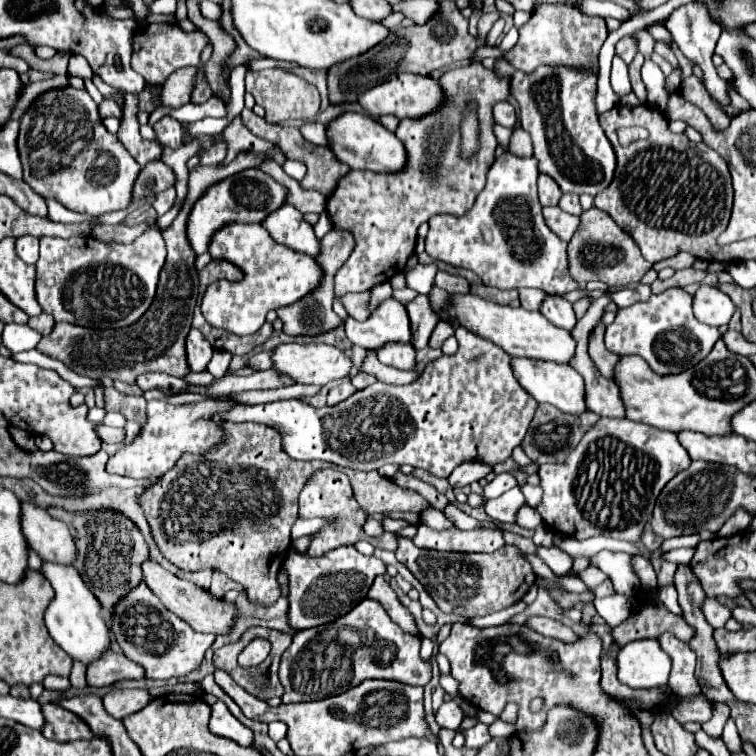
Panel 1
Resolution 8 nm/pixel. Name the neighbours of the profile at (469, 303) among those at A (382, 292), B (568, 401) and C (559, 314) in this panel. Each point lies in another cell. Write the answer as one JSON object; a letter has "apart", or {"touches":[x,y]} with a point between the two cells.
{"A":"apart","B":{"touches":[541,359]},"C":{"touches":[553,323]}}

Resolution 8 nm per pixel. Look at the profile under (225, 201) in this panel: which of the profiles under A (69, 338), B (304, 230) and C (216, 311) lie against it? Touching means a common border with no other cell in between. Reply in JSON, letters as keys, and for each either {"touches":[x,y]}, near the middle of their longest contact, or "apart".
{"A":{"touches":[201,196]},"B":{"touches":[273,211]},"C":{"touches":[228,225]}}

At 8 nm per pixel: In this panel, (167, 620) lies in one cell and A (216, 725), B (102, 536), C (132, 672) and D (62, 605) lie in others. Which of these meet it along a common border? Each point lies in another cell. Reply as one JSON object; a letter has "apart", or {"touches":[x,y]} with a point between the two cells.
{"A":"apart","B":{"touches":[125,596]},"C":{"touches":[136,662]},"D":{"touches":[110,629]}}

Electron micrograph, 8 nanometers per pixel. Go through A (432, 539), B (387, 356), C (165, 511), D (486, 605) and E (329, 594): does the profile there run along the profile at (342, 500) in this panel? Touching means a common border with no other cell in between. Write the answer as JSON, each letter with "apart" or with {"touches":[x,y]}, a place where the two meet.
{"A":"apart","B":"apart","C":{"touches":[304,483]},"D":{"touches":[396,542]},"E":{"touches":[327,552]}}

